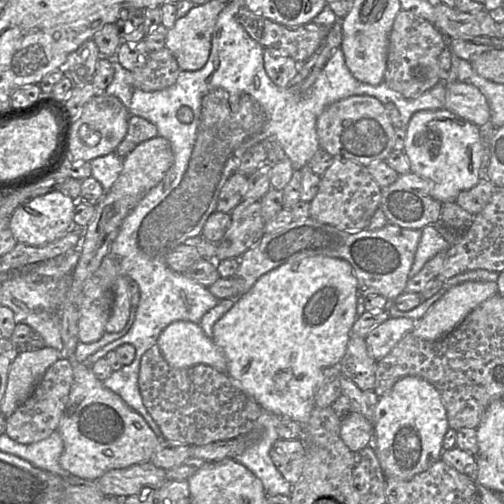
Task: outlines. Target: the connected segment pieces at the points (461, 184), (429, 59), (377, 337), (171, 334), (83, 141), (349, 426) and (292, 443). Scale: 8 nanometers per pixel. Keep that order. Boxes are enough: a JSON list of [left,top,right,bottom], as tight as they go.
[[403,108,483,204],[383,10,446,98],[365,317,416,361],[156,321,227,373],[68,93,129,161],[340,411,373,452],[270,438,305,485]]

